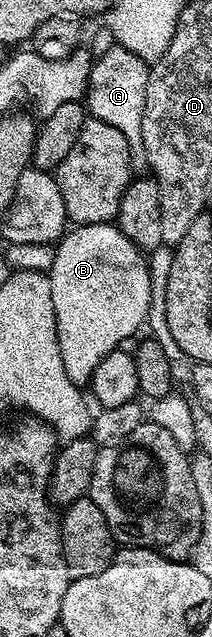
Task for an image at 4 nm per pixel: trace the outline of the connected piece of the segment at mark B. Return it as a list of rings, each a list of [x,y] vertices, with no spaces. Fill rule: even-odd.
[[[118,224],[75,225],[55,245],[49,276],[61,363],[65,363],[70,381],[83,387],[105,355],[144,328],[151,302],[147,257],[121,232]]]

